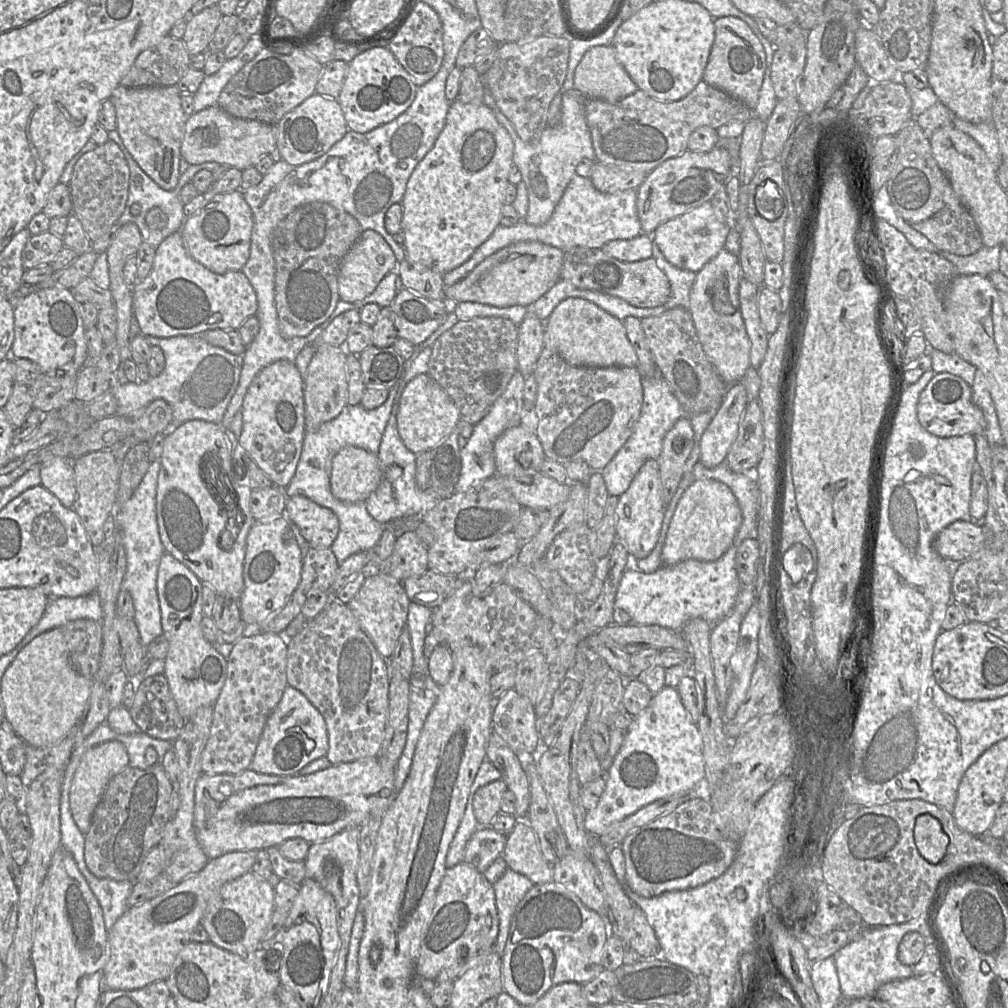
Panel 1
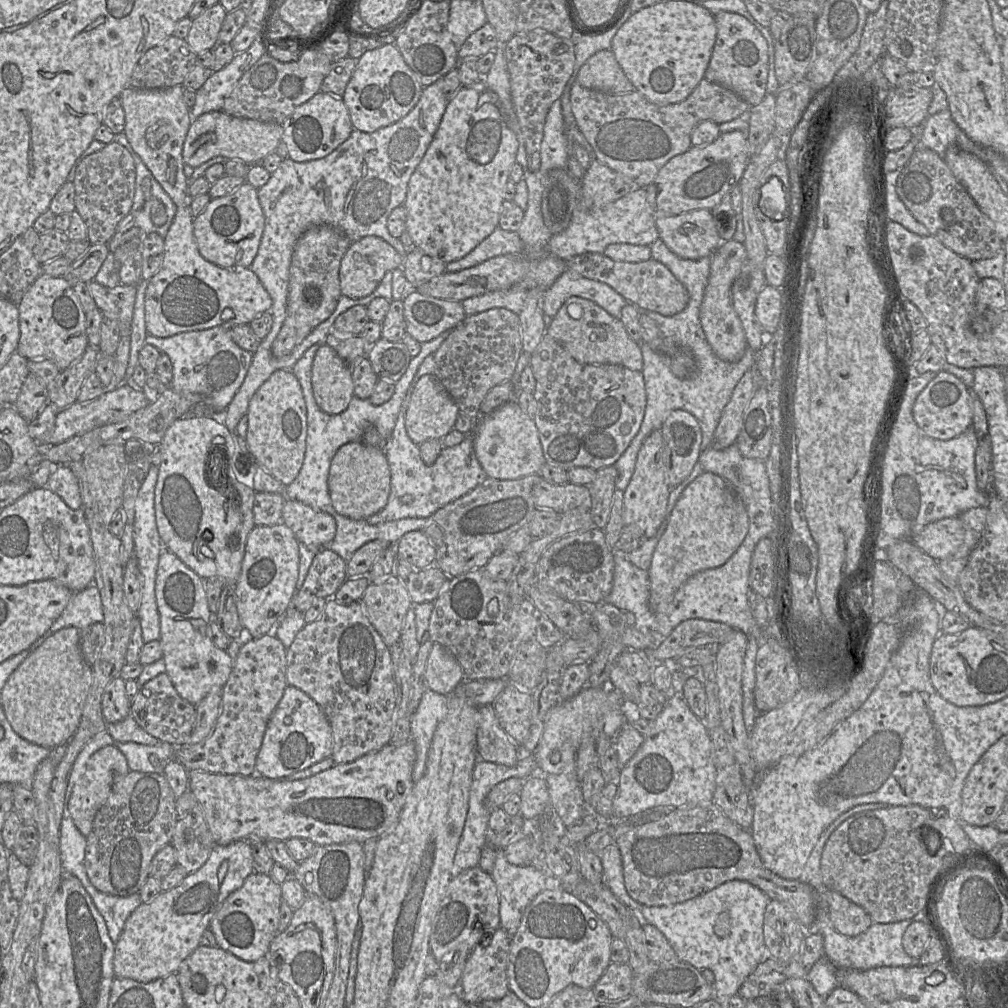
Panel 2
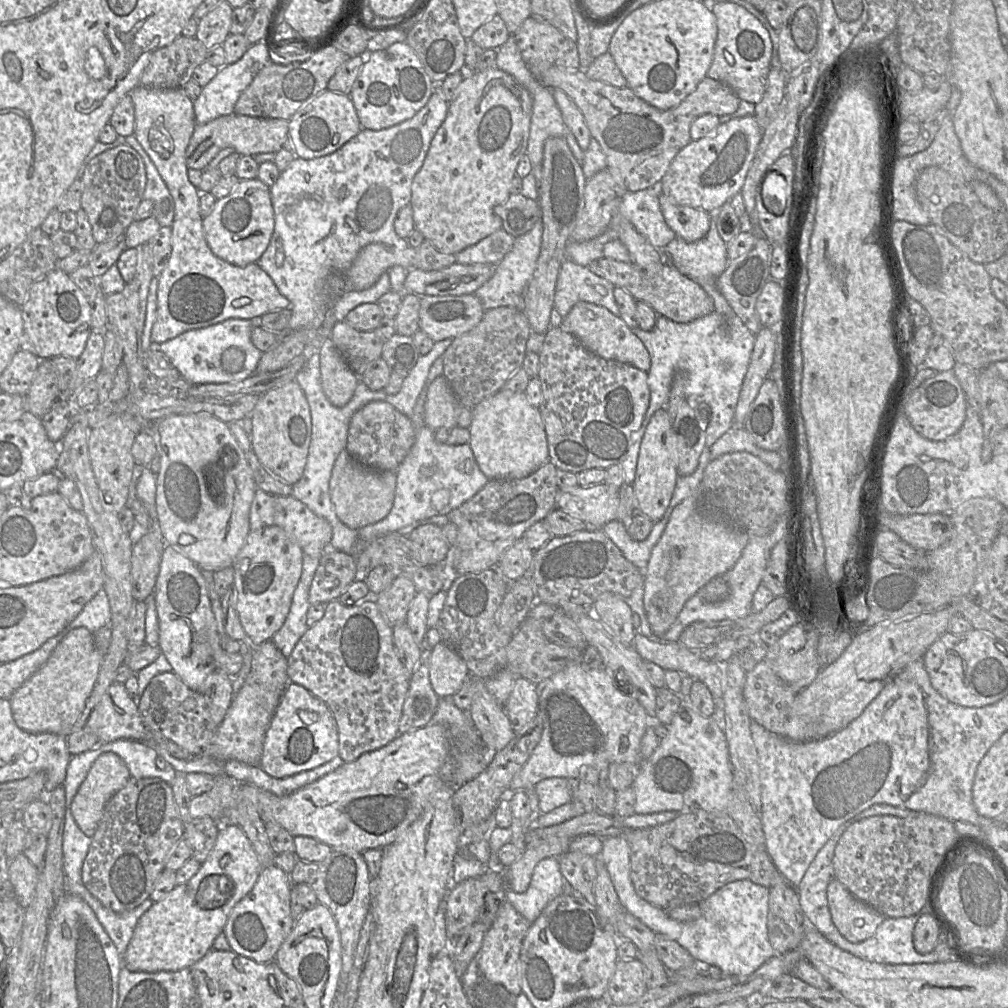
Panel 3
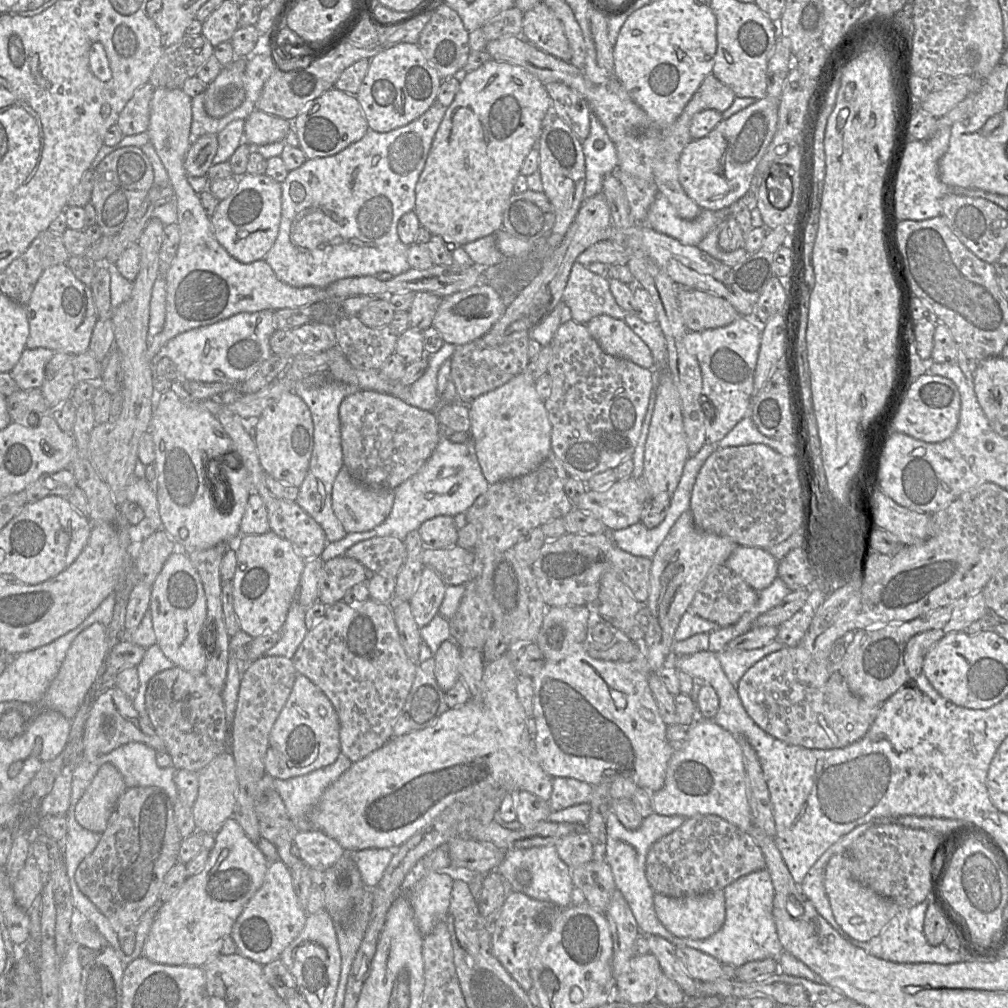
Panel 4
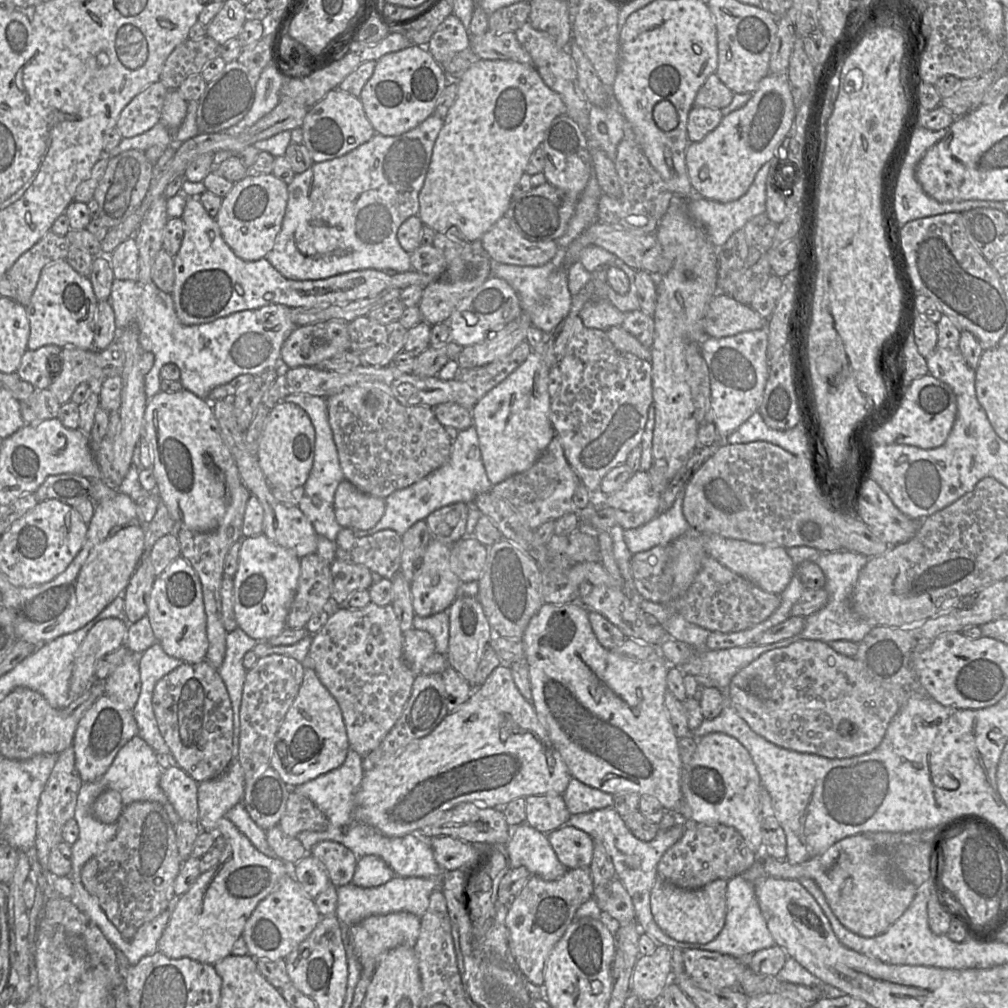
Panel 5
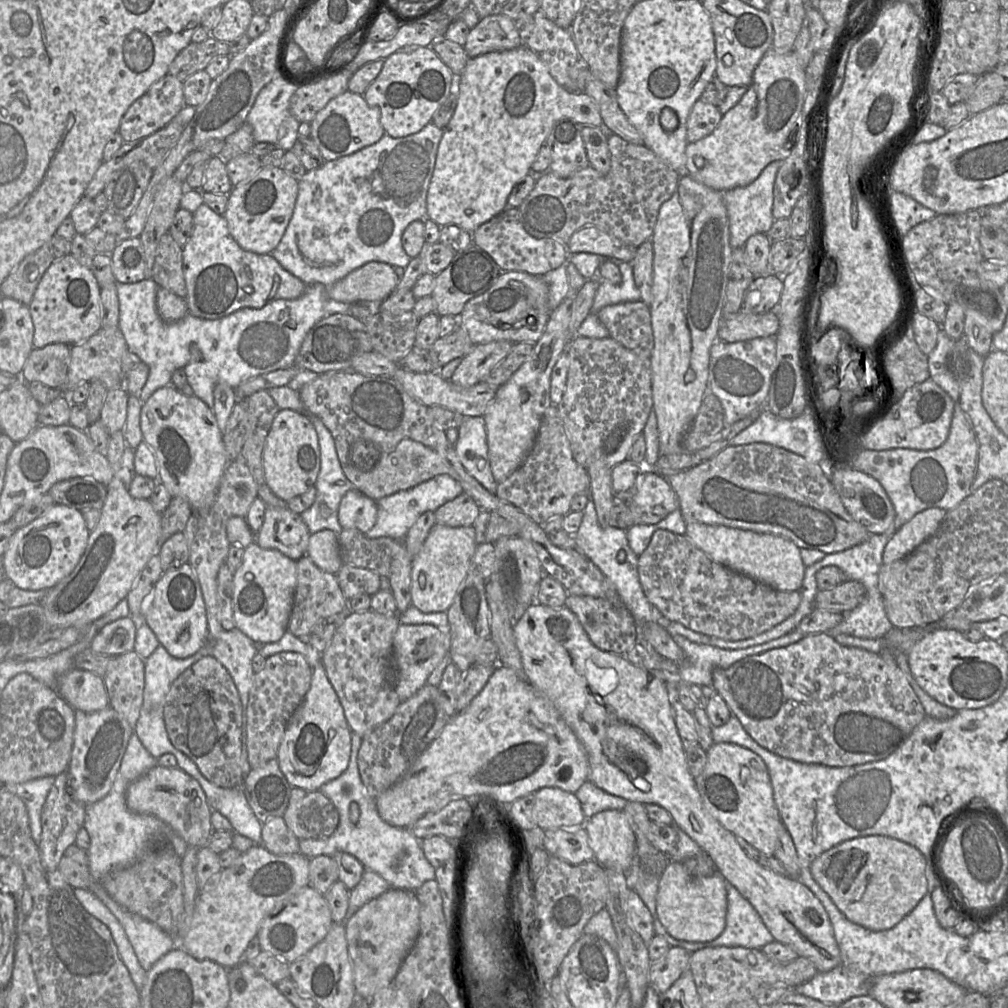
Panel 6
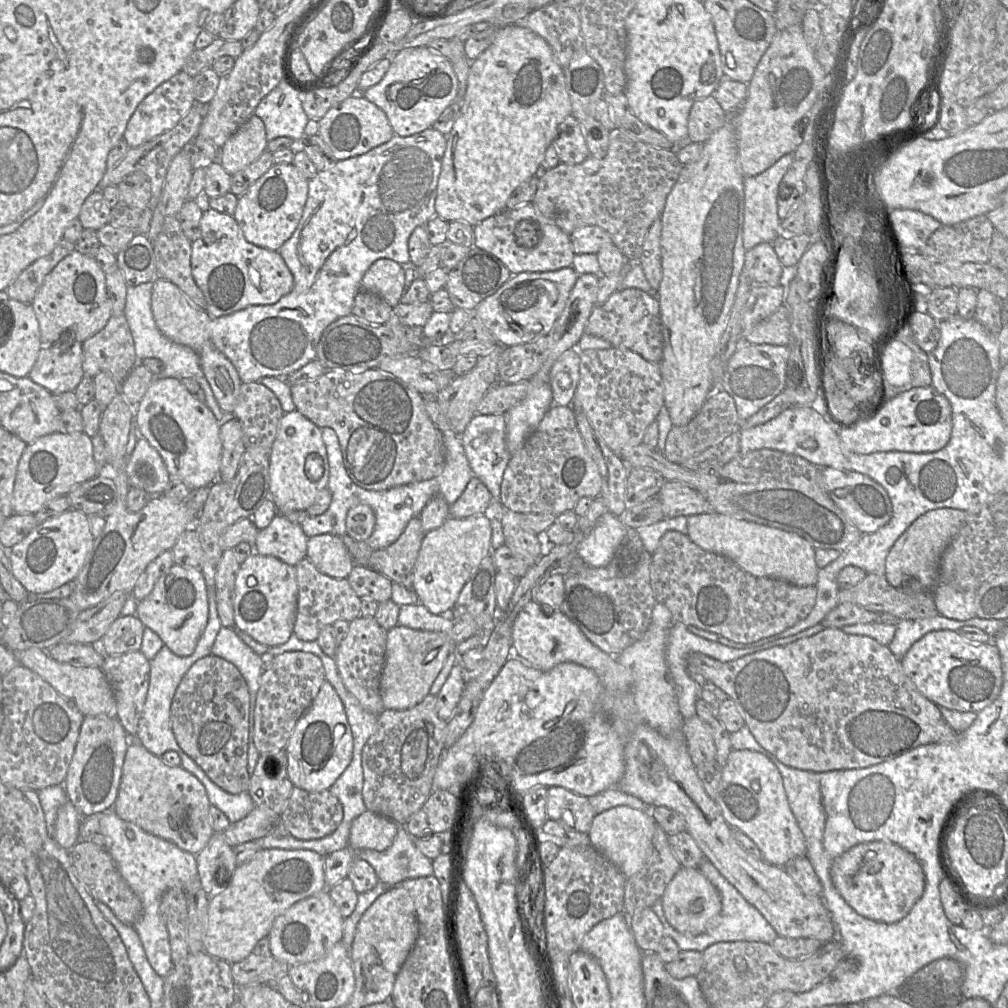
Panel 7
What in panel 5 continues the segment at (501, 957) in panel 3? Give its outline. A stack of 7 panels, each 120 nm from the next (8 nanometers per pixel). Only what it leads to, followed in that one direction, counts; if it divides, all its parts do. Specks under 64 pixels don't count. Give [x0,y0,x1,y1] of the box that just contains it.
[504,867,593,986]

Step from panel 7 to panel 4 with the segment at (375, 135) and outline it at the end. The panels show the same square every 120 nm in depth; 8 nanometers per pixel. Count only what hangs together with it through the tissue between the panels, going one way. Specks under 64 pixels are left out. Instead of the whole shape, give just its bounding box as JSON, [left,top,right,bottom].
[292,87,369,159]

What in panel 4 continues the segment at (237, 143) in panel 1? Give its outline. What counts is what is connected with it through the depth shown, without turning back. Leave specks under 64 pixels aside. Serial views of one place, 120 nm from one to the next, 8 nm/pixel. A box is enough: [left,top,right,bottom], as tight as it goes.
[184,110,292,176]

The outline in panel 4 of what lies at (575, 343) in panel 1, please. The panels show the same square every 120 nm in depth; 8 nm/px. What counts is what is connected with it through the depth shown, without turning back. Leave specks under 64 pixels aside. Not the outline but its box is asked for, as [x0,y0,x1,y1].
[585,314,654,370]

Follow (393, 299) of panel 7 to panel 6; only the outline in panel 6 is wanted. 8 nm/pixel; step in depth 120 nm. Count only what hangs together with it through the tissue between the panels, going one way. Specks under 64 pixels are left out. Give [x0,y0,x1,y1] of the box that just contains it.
[328,261,399,304]

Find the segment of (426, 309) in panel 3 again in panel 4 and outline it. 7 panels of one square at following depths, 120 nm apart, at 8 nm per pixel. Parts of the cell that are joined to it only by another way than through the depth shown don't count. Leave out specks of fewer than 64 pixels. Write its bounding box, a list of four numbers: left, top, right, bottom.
[432,279,506,345]

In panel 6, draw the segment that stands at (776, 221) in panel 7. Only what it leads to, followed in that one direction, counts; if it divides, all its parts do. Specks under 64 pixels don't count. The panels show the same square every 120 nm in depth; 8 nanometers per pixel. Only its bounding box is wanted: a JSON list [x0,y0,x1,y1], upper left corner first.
[720,160,783,248]

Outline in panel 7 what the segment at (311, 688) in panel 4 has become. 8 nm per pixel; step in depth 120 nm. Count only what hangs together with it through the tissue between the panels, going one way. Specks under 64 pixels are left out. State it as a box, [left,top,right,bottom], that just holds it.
[286,680,353,792]

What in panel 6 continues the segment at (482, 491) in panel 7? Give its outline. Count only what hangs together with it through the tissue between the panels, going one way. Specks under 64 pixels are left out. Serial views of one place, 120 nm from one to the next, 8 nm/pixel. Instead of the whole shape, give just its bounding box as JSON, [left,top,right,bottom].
[434,492,481,527]

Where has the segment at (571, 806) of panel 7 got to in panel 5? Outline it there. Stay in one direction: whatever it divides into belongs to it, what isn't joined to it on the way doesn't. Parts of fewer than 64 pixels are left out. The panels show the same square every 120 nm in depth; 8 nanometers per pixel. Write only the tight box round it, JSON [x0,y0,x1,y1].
[526,795,571,834]

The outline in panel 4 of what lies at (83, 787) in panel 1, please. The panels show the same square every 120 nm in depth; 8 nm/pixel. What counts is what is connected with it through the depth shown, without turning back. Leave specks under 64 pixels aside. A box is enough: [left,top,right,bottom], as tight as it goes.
[75,764,127,834]

